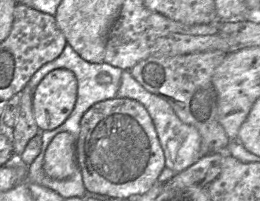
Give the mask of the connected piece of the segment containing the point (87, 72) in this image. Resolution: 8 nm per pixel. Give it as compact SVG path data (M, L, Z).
M67 43L64 46L62 53L53 61L44 64L40 67L30 78L27 86L30 89L35 89L38 83L42 80L42 78L49 73L50 71L56 68L63 68L70 70L74 73L77 80L77 98L74 105L74 108L68 118L58 127L56 127L51 133L50 138L52 139L60 132L69 132L74 139L77 139L79 135L80 129L80 120L84 113L95 103L113 99L117 97L117 91L120 87L120 79L122 69L118 67L114 67L108 63L90 63L82 59L74 49Z

